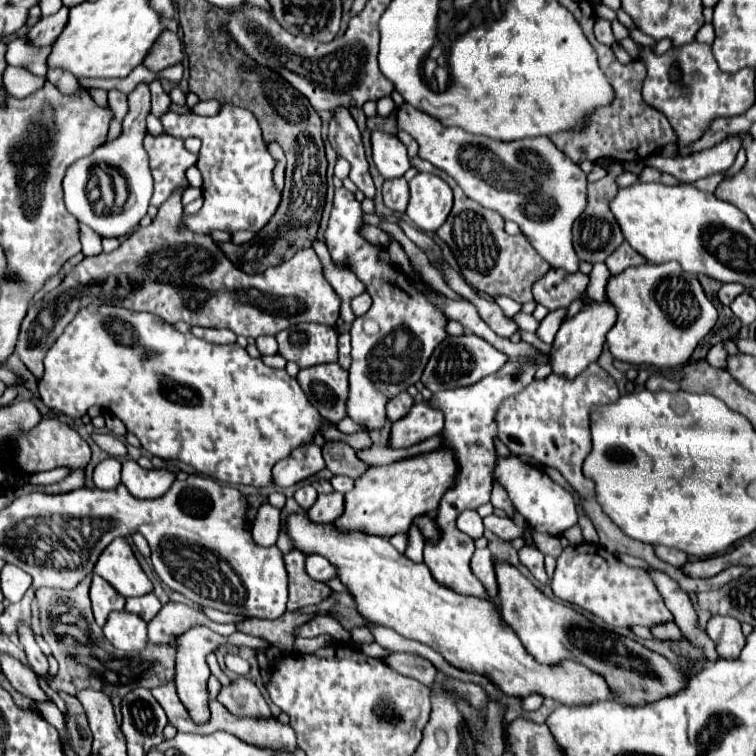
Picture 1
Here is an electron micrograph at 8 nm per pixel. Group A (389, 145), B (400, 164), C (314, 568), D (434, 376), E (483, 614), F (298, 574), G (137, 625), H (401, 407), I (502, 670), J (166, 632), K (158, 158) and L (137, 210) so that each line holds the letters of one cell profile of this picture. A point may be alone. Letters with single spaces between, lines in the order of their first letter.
A B
C
D
E I
F
G
H
J
K
L

